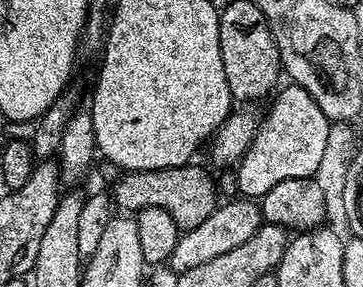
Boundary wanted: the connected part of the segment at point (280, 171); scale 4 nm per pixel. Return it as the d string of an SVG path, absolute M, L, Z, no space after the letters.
M293 83L287 86L287 89L279 88L269 102L271 105L266 118L261 118L248 151L236 166L239 194L243 198L261 199L265 193L272 191L272 187L276 187L276 183L284 183L284 179L314 177L323 158L332 122L326 118L324 111L320 111L320 107L316 107L316 99L312 99L304 87Z

